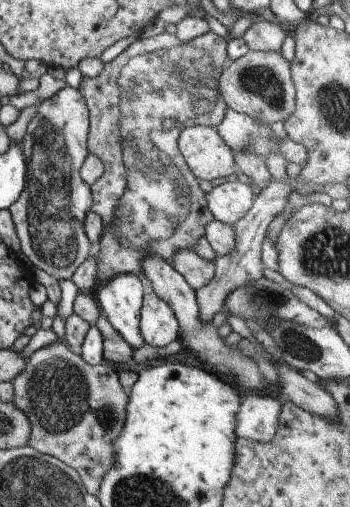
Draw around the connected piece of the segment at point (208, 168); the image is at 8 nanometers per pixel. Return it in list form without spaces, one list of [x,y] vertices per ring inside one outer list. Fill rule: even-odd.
[[[185,126],[179,131],[177,148],[197,180],[222,179],[237,172],[234,153],[212,126]]]

